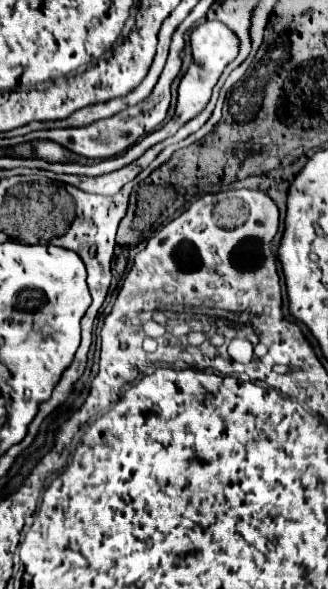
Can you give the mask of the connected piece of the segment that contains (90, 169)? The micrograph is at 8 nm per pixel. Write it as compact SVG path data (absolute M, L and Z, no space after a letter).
M207 20L207 22L203 22L203 24L199 24L199 26L195 26L193 28L193 32L191 32L191 36L189 36L189 40L191 40L191 54L193 54L193 64L187 68L187 72L181 76L181 82L179 82L179 90L177 90L177 110L175 110L175 116L163 126L163 128L159 128L159 130L155 130L153 134L147 134L143 140L139 140L139 142L135 142L129 150L125 150L125 154L121 154L121 156L117 156L117 158L109 158L109 160L105 160L105 162L97 162L97 164L71 164L71 162L49 162L49 166L47 166L47 170L51 170L51 172L59 172L59 174L109 174L109 172L113 172L113 170L119 170L119 168L123 168L123 166L127 166L127 164L131 164L133 160L137 160L147 148L151 148L153 144L157 144L157 142L161 142L161 140L165 140L165 138L169 138L169 136L173 136L187 120L191 120L193 116L197 116L203 108L205 108L205 104L209 102L209 98L211 98L211 90L213 90L213 86L217 84L217 80L219 80L219 76L221 76L221 72L223 72L223 68L237 56L237 46L239 46L239 42L237 42L237 36L225 26L225 24L221 24L219 20Z

